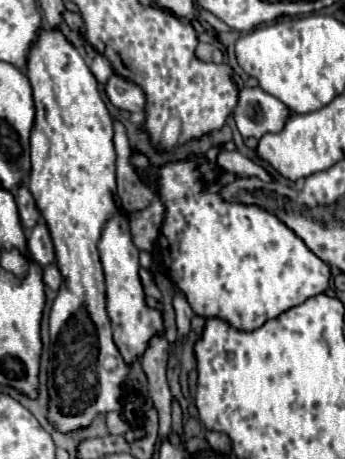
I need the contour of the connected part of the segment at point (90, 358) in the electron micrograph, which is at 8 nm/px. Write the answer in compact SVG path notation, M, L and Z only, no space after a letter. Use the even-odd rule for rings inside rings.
M41 27L37 39L27 53L27 77L33 87L35 121L31 129L31 179L29 191L43 215L53 245L57 267L63 275L61 289L51 307L51 365L49 365L49 421L59 431L73 431L87 427L93 417L121 409L121 397L127 393L125 381L129 365L119 357L111 337L111 325L105 311L105 281L99 261L97 243L105 221L121 209L115 185L115 149L113 149L113 121L99 97L97 79L81 57L79 49L71 45L61 29Z

